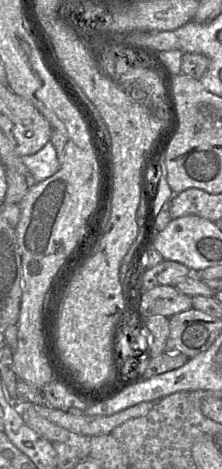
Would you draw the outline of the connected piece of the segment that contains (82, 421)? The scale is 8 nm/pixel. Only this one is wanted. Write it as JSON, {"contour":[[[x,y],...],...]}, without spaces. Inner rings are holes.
{"contour":[[[141,402],[108,416],[77,415],[58,410],[47,404],[36,405],[37,412],[47,420],[71,432],[93,437],[108,435],[124,422],[147,414],[157,402]]]}

